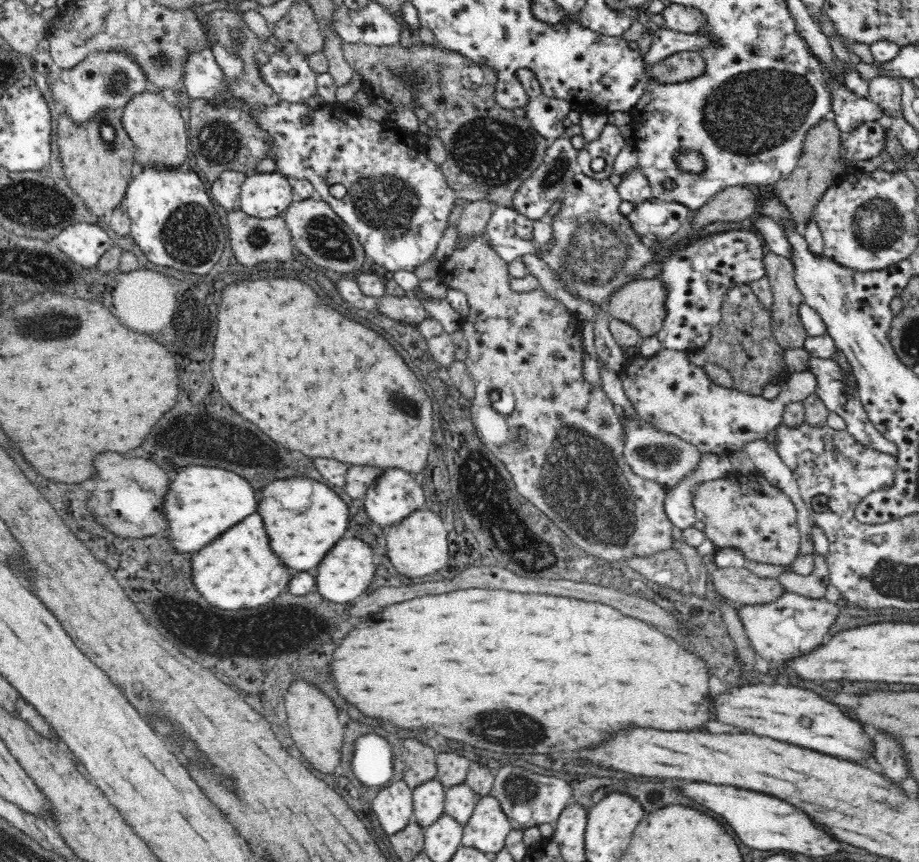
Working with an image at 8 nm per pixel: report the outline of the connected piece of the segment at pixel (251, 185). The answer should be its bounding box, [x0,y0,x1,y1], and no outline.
[238,171,299,220]

